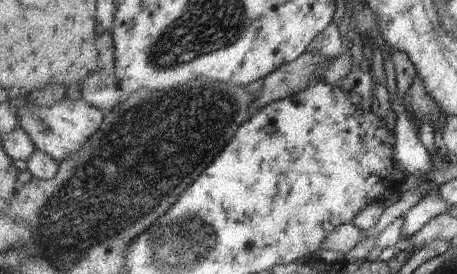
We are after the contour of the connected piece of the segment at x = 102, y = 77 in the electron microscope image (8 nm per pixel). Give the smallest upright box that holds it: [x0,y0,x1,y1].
[81,31,128,112]

